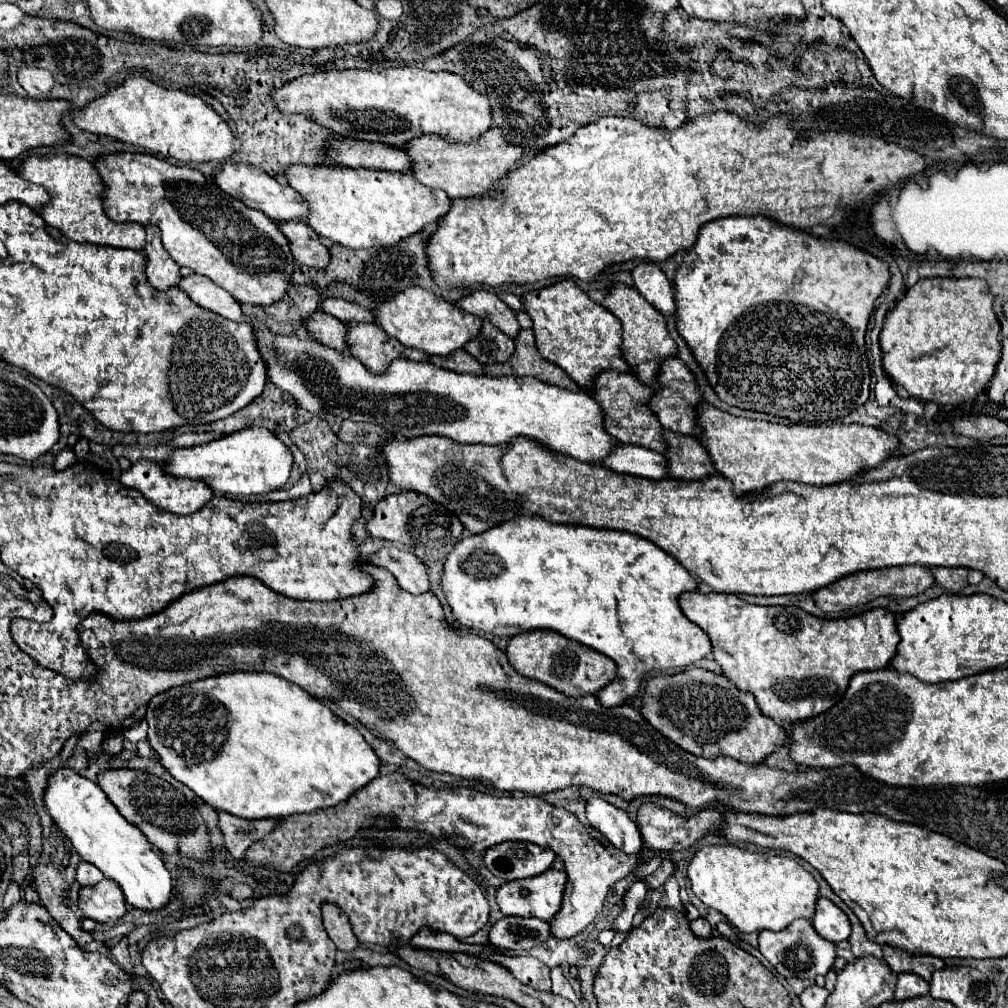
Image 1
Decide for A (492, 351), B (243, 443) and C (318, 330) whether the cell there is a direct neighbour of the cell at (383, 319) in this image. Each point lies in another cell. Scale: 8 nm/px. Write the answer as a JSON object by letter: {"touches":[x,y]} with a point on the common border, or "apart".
{"A":{"touches":[475,336]},"B":"apart","C":"apart"}

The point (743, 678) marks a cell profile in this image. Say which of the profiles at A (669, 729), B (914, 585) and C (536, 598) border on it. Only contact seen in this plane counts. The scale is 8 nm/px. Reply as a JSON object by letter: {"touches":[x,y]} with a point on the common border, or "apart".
{"A":{"touches":[754,700]},"B":{"touches":[816,603]},"C":{"touches":[693,622]}}

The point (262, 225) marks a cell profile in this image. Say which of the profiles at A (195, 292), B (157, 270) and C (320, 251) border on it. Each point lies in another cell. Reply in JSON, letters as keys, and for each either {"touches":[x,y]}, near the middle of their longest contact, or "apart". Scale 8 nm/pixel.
{"A":{"touches":[218,284]},"B":{"touches":[163,244]},"C":{"touches":[289,244]}}

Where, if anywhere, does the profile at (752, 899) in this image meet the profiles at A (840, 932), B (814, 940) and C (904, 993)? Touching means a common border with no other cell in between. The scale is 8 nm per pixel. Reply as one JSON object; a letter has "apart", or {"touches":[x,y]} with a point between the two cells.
{"A":{"touches":[814,908]},"B":{"touches":[785,927]},"C":"apart"}

